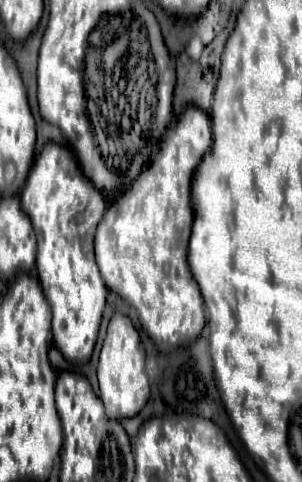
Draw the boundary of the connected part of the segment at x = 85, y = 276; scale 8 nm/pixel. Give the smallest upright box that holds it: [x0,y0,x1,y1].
[20,142,106,364]

